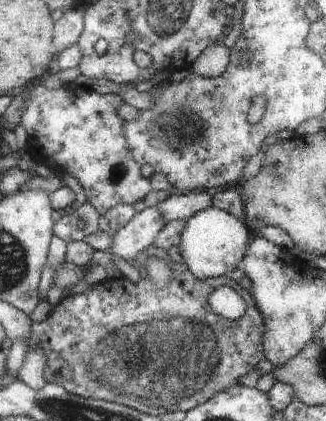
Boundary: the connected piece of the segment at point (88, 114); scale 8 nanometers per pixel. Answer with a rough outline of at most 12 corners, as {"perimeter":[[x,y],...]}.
{"perimeter":[[35,85],[26,148],[78,178],[100,216],[150,179],[118,94]]}

